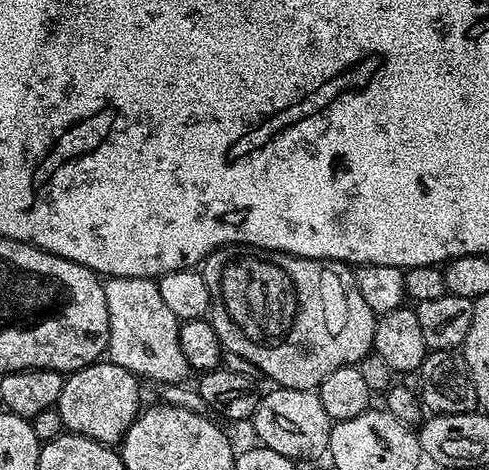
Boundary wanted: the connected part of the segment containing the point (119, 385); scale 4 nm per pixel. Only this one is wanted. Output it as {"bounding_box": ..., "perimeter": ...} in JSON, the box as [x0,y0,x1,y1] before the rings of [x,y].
{"bounding_box":[57,362,141,446],"perimeter":[[[96,362],[70,373],[61,386],[57,405],[64,429],[108,446],[118,445],[141,411],[139,384],[140,377],[110,362]]]}

